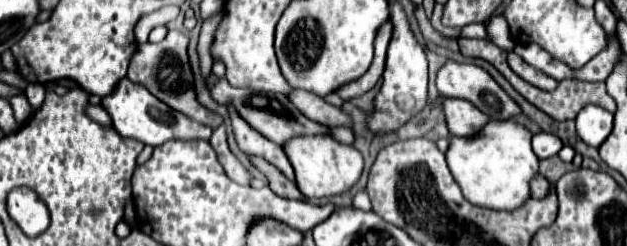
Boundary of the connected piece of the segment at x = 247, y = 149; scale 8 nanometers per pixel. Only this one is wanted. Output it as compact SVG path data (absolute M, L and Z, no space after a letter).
M230 111L230 121L232 121L232 131L236 137L236 143L244 153L264 157L274 167L278 167L282 173L286 173L286 177L290 177L290 181L294 181L294 169L280 145L274 145L272 141L262 137L258 131L254 131L246 121L242 121L238 117L236 111Z

